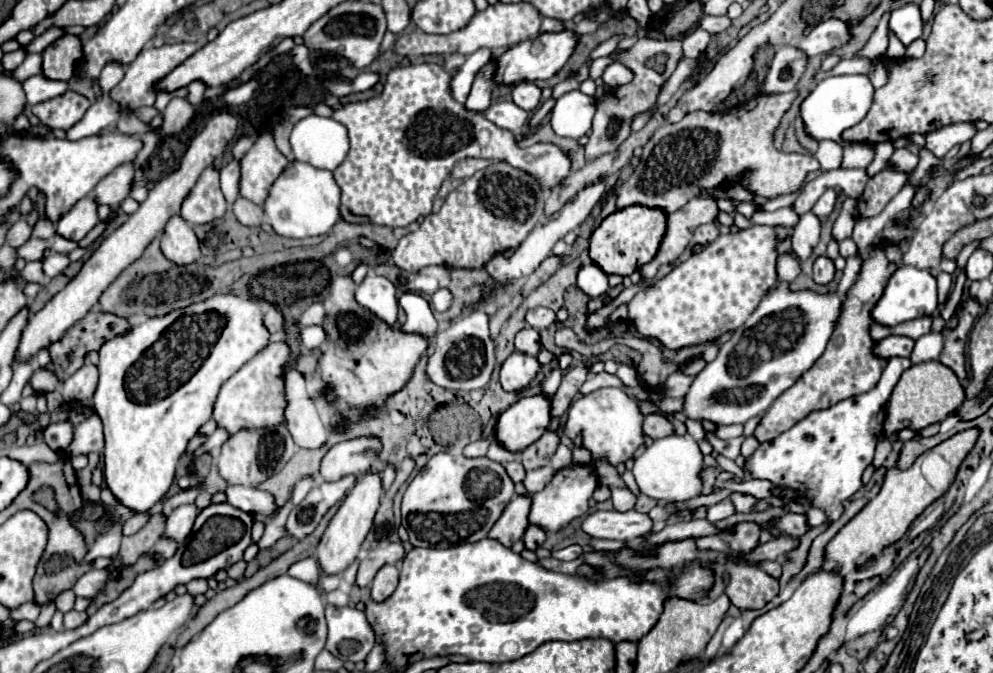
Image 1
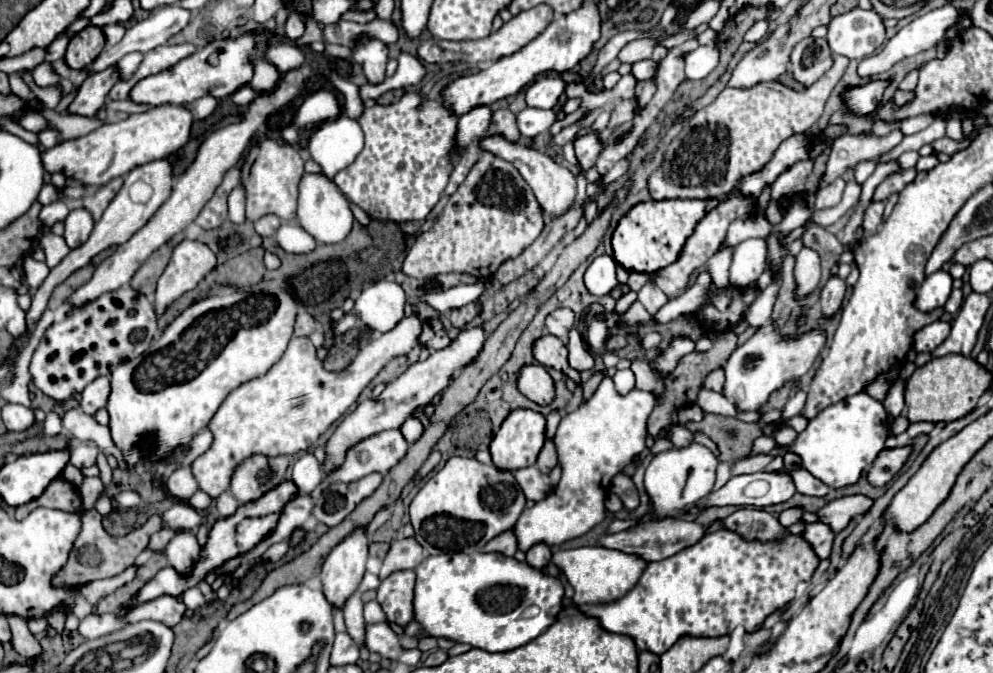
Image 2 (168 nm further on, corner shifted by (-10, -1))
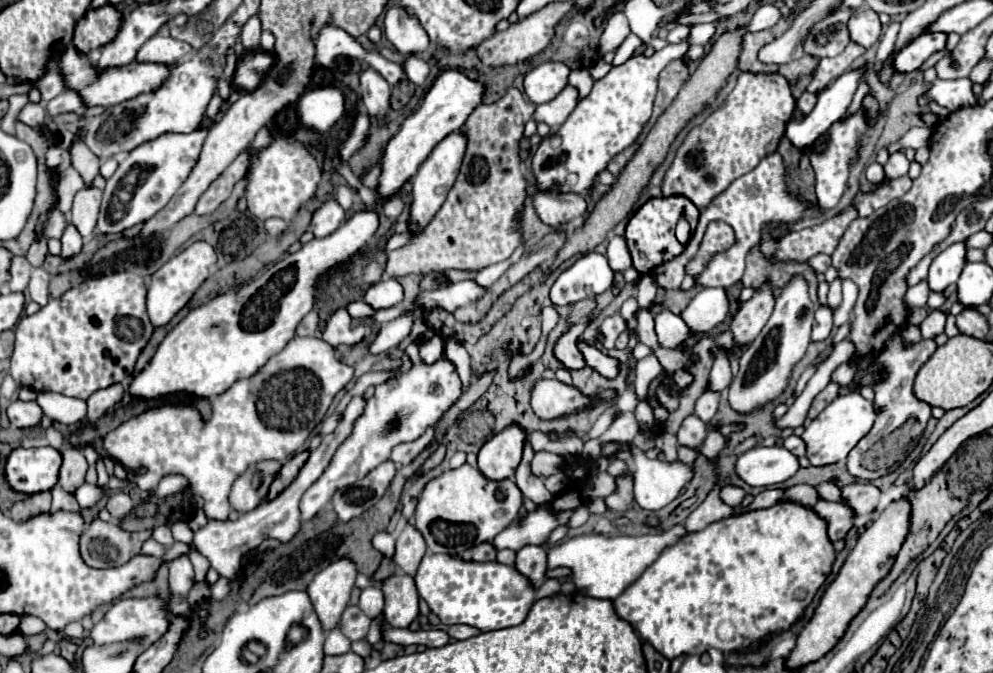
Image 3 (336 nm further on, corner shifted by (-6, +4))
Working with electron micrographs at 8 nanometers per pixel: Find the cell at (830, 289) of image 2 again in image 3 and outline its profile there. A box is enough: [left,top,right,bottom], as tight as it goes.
[812,305,832,341]

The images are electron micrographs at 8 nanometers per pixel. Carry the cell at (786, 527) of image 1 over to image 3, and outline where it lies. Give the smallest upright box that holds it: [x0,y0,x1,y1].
[842,483,880,517]

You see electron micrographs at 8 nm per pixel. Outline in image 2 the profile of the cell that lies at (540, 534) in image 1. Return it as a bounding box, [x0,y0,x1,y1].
[526,544,552,570]

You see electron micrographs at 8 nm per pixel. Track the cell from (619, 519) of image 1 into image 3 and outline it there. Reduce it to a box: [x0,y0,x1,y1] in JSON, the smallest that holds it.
[736,447,800,487]

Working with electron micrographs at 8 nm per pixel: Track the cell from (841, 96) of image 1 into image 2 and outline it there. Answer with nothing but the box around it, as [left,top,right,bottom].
[844,80,888,116]

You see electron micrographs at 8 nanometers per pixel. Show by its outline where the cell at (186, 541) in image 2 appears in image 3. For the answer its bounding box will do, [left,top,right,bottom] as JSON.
[170,555,194,595]

